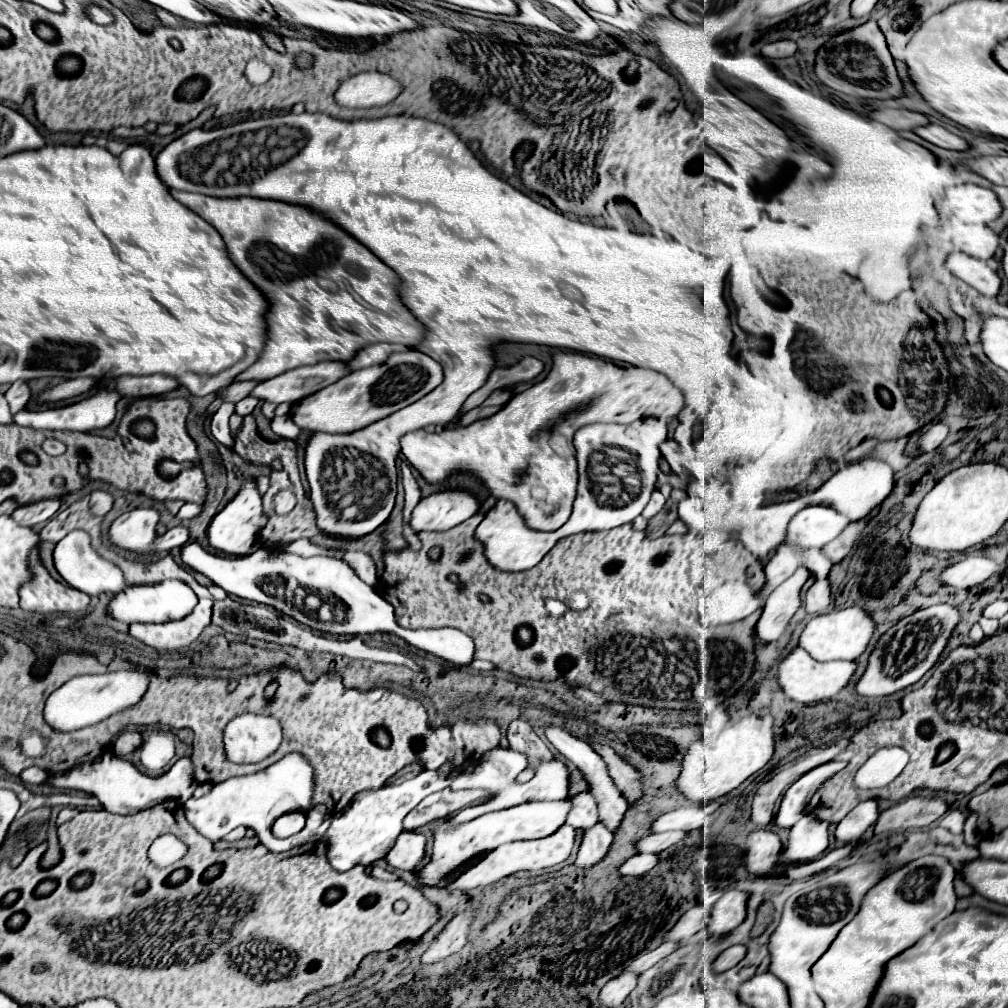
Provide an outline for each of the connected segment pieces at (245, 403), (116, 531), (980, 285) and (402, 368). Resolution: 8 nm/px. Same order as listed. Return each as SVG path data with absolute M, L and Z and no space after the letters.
M246 397L240 400L239 403L235 406L235 413L240 415L241 417L246 416L246 414L252 414L256 405L259 403L259 399L255 397Z
M136 508L132 512L120 514L108 528L108 538L114 546L140 552L144 556L170 552L172 548L180 548L188 542L188 528L176 526L164 532L162 536L156 534L156 525L160 513L154 508Z
M954 252L948 256L946 260L946 268L958 276L960 280L964 280L966 284L970 284L972 288L976 288L980 294L984 296L990 296L990 298L996 298L1000 288L1002 288L1002 280L1000 276L990 270L986 266L986 262L982 260L976 260L968 254L962 254L962 252Z
M418 350L396 352L386 362L354 370L340 382L334 382L332 386L326 386L320 392L292 404L290 416L300 428L310 432L348 434L410 406L412 402L420 400L436 386L440 386L442 380L444 370L436 360L420 354Z

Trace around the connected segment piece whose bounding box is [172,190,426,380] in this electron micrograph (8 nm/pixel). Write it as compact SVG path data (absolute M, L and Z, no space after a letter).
M172 190L182 204L190 206L198 216L210 222L224 238L226 248L234 264L244 276L254 282L268 298L268 342L256 364L252 364L236 380L268 380L286 370L308 366L322 360L348 362L368 344L398 342L408 348L416 348L424 338L424 324L406 308L400 298L398 274L380 262L366 246L362 246L352 234L328 220L322 212L308 206L298 206L282 200L264 198L214 198L192 192Z

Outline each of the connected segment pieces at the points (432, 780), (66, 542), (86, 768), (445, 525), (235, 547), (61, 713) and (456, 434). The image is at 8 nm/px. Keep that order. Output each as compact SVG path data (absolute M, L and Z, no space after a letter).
M444 764L440 770L434 772L420 772L416 778L406 780L402 784L388 784L380 790L364 790L352 798L352 802L340 812L334 814L330 828L324 834L324 842L328 846L328 862L334 870L346 872L354 866L372 866L376 860L382 860L398 836L402 834L402 820L406 814L418 806L428 794L438 792L442 788L448 788L452 780L455 780L461 772L450 770L448 764Z
M74 530L72 534L64 536L64 538L56 544L56 548L54 548L54 566L56 566L58 574L60 574L70 586L74 586L76 590L86 592L86 594L90 594L90 596L98 596L98 594L102 594L102 592L112 592L112 594L116 594L116 592L124 590L124 586L126 586L126 582L124 582L124 578L122 578L122 574L120 574L120 568L114 566L112 562L100 558L98 552L96 552L96 550L92 548L92 544L90 544L90 536L84 534L82 530Z
M110 752L98 756L92 762L84 762L68 772L52 774L50 784L56 788L70 788L70 790L82 790L86 794L92 794L100 800L104 810L108 810L110 814L120 814L120 816L136 814L140 810L152 808L164 800L176 800L176 802L184 804L196 790L196 780L192 776L190 758L180 758L172 766L170 772L166 772L164 776L158 776L158 778L150 778L150 776L138 772L138 768L132 762L122 760Z
M446 490L432 494L418 502L412 510L410 528L414 532L422 530L450 530L466 518L474 516L480 508L480 502L462 490Z
M246 478L246 482L242 484L242 488L238 490L238 494L212 518L210 526L208 526L208 540L210 546L234 556L244 556L250 554L258 548L258 536L260 530L266 526L268 518L262 510L262 496L258 492L258 484L254 478Z
M120 670L120 672L106 672L96 676L94 674L76 676L50 694L50 698L46 700L46 708L43 710L44 719L47 724L60 732L70 732L90 724L98 724L104 718L118 714L128 706L140 702L146 686L148 686L148 676L138 670Z
M558 350L552 360L552 370L542 382L530 386L520 394L514 394L512 400L496 414L482 418L470 426L460 426L460 424L456 424L454 428L448 426L440 434L436 432L430 434L426 430L408 432L400 438L402 454L428 484L442 484L446 478L450 478L456 472L472 474L478 480L482 480L490 496L494 496L496 500L514 502L518 514L524 518L524 524L528 528L542 532L558 530L570 518L572 504L576 498L578 470L576 470L576 450L572 438L578 428L596 422L632 424L648 416L666 420L678 416L686 404L682 392L664 374L656 370L618 366L610 360L602 360L600 357L572 350Z

